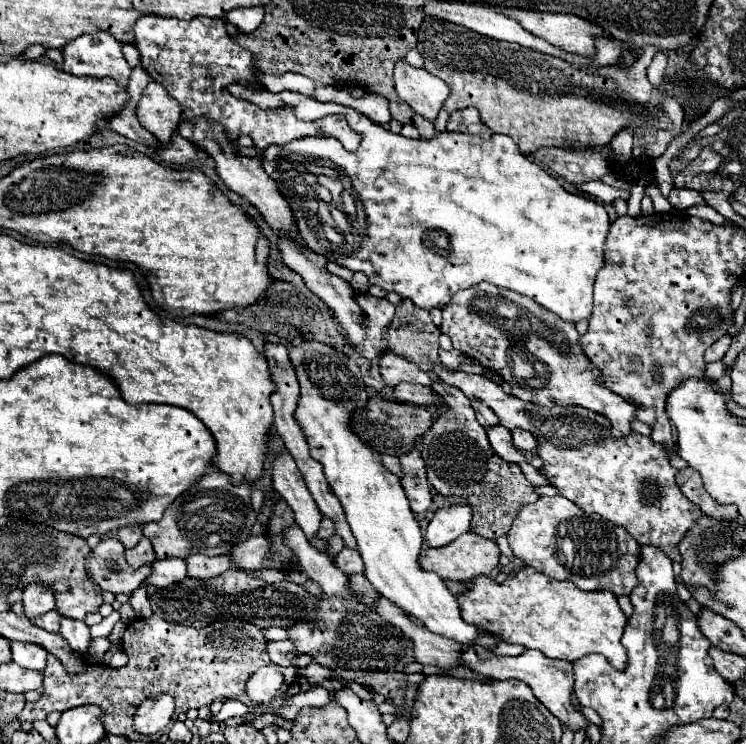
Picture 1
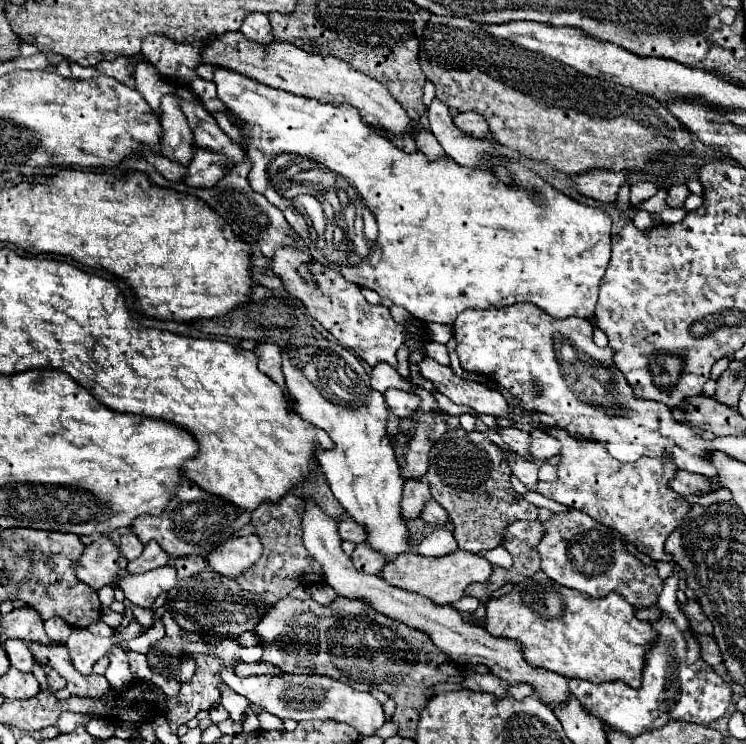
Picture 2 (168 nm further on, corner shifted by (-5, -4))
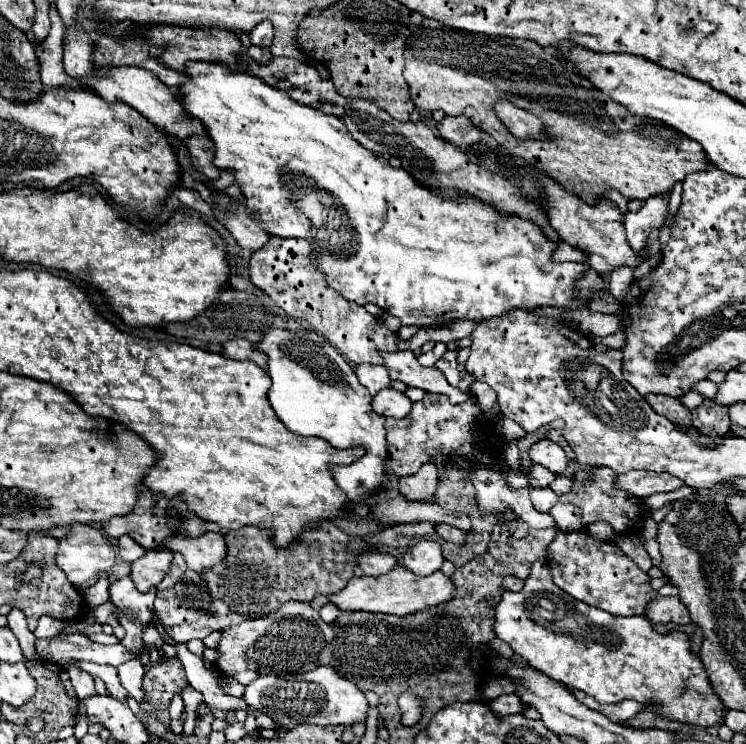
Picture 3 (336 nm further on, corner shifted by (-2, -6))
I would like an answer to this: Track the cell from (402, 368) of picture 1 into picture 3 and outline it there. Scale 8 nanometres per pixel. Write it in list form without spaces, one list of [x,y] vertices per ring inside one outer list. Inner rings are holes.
[[[360,364],[354,368],[358,380],[370,390],[372,396],[376,396],[382,388],[390,386],[390,374],[386,372],[386,366],[374,366],[374,364]]]

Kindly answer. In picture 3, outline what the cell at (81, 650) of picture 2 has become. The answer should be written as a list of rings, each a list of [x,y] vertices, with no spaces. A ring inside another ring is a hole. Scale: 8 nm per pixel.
[[[68,660],[64,664],[64,668],[68,670],[68,676],[72,680],[72,686],[76,688],[76,694],[78,694],[80,700],[84,700],[86,696],[94,694],[94,680],[92,680],[92,676],[88,672],[80,670],[78,660]]]

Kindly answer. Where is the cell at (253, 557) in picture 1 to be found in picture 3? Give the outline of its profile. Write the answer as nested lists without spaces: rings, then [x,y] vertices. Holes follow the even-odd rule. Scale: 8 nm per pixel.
[[[206,532],[204,536],[192,540],[174,536],[162,542],[162,546],[180,552],[188,562],[188,568],[194,572],[210,570],[222,560],[226,560],[226,540],[220,532]]]

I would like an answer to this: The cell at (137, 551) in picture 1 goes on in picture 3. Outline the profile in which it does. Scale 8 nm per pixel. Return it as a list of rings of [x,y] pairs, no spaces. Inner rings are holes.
[[[166,548],[146,550],[146,554],[132,564],[130,578],[134,580],[134,584],[140,592],[146,592],[152,586],[158,586],[158,582],[168,572],[170,562],[172,562],[172,552]]]

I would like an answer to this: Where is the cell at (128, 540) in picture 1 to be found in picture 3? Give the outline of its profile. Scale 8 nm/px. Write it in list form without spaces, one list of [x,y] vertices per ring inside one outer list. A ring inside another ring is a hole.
[[[130,536],[118,538],[118,548],[120,548],[120,558],[126,560],[126,562],[134,562],[134,560],[138,560],[146,552],[146,548],[136,544]]]

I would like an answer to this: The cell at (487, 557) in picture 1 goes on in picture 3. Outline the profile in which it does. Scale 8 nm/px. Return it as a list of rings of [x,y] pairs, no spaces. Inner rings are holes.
[[[396,564],[396,568],[390,570],[386,576],[350,578],[344,590],[330,596],[330,602],[334,602],[340,610],[366,610],[366,612],[406,616],[412,612],[420,612],[422,608],[432,608],[434,604],[442,604],[450,600],[450,596],[454,596],[454,582],[442,570],[432,572],[430,576],[414,576],[414,572],[410,572],[406,566]]]

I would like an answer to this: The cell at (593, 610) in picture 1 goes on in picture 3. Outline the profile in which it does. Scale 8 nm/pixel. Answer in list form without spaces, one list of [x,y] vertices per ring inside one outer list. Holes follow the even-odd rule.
[[[536,560],[532,564],[532,572],[524,580],[524,588],[520,592],[508,590],[502,594],[502,600],[496,606],[494,634],[538,672],[594,696],[600,704],[614,704],[624,698],[632,698],[638,702],[652,702],[660,706],[660,714],[680,722],[712,726],[722,720],[720,698],[714,694],[702,662],[690,652],[690,642],[684,632],[674,630],[658,634],[646,616],[610,616],[610,612],[602,612],[574,600],[550,580],[546,560]]]

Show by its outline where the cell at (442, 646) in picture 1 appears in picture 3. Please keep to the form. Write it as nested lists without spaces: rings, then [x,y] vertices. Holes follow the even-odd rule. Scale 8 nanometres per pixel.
[[[502,694],[494,700],[488,702],[490,710],[498,716],[508,716],[508,714],[516,714],[516,712],[522,712],[524,710],[524,702],[516,696],[516,694]]]

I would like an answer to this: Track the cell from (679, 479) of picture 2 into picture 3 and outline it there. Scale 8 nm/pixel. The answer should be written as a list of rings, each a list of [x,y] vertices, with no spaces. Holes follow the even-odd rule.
[[[632,470],[626,474],[620,474],[616,480],[616,486],[646,498],[650,494],[660,494],[660,492],[674,492],[682,486],[682,480],[678,480],[676,476],[670,474],[656,474],[656,472],[646,472],[646,470]]]

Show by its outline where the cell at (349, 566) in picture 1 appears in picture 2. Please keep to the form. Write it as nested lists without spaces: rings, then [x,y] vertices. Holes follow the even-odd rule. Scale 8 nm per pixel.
[[[357,544],[351,560],[353,560],[355,568],[365,574],[379,574],[385,566],[385,556],[377,550],[373,550],[369,544]]]

